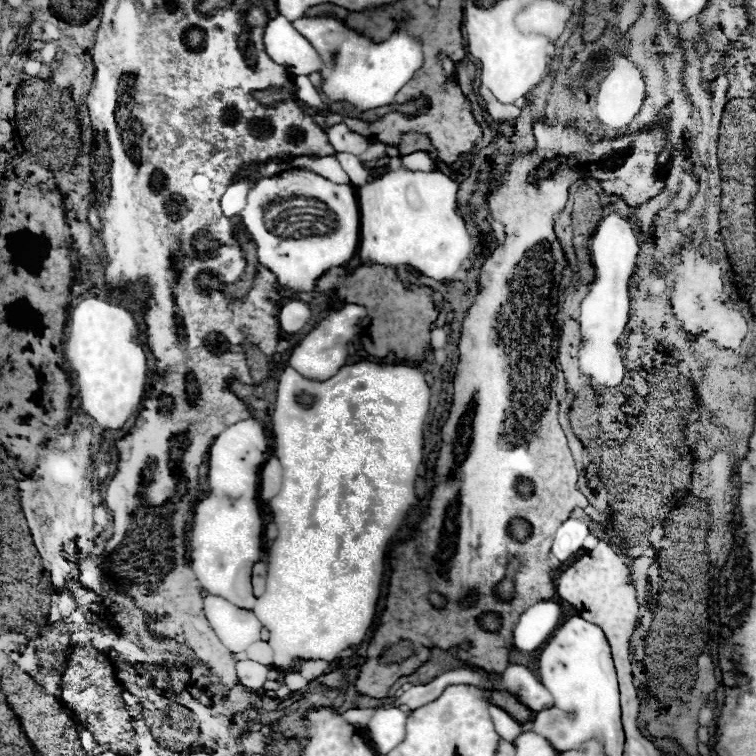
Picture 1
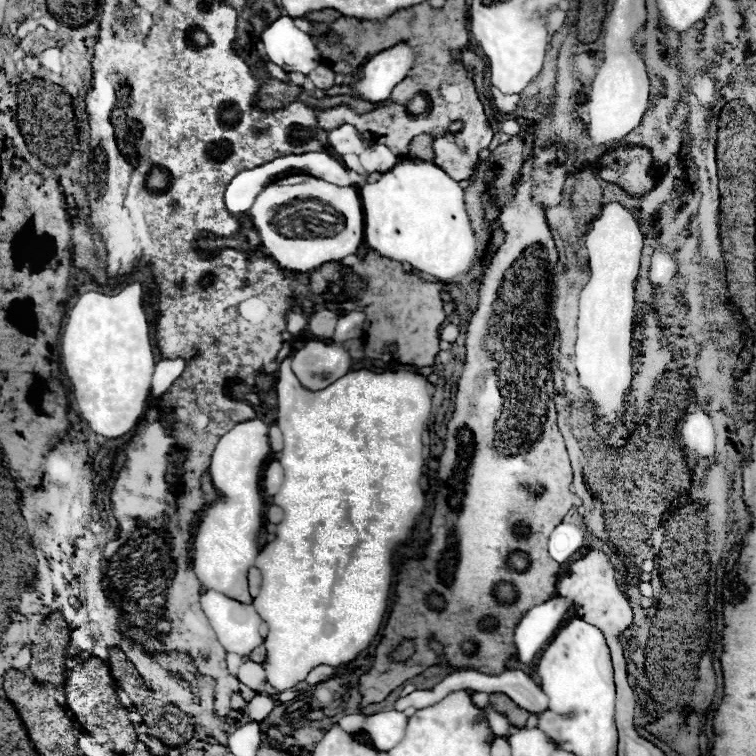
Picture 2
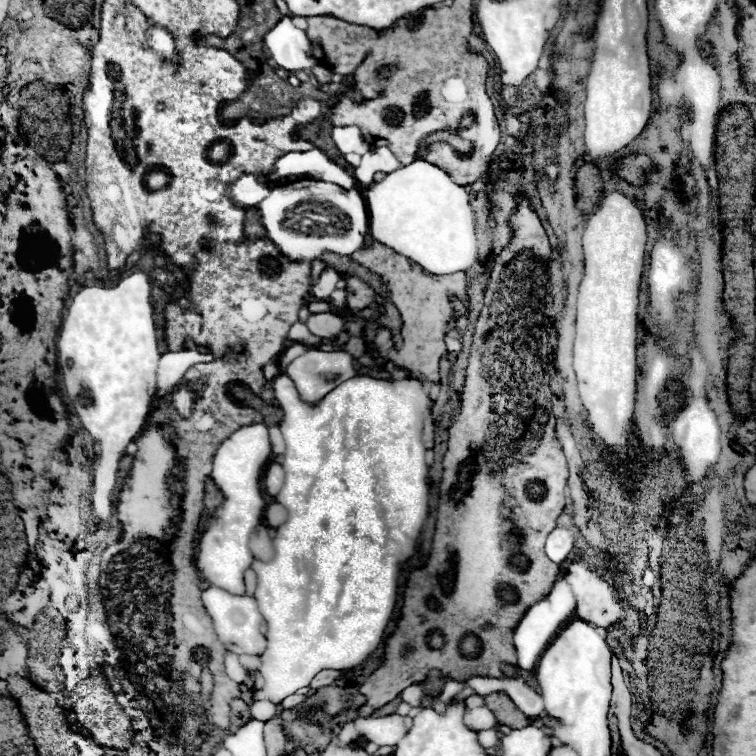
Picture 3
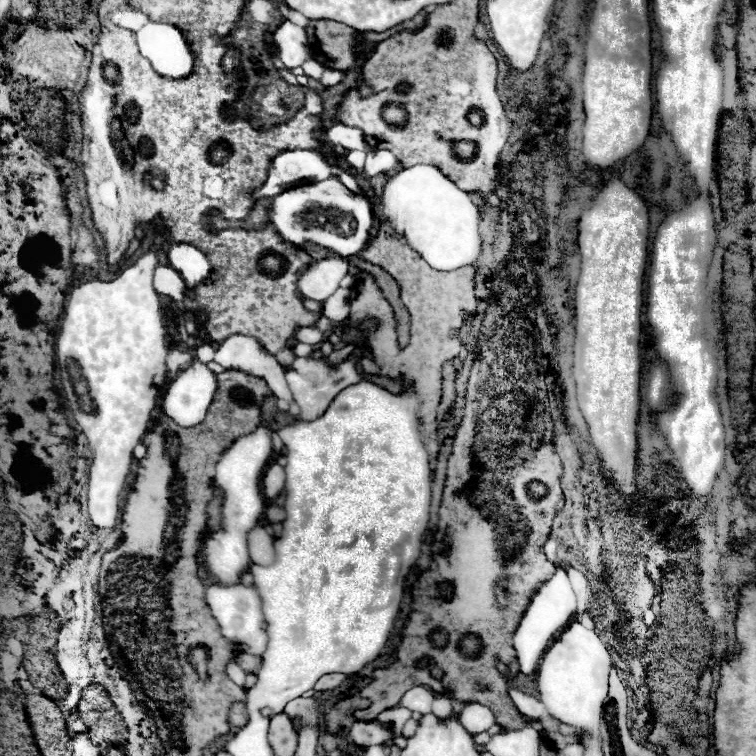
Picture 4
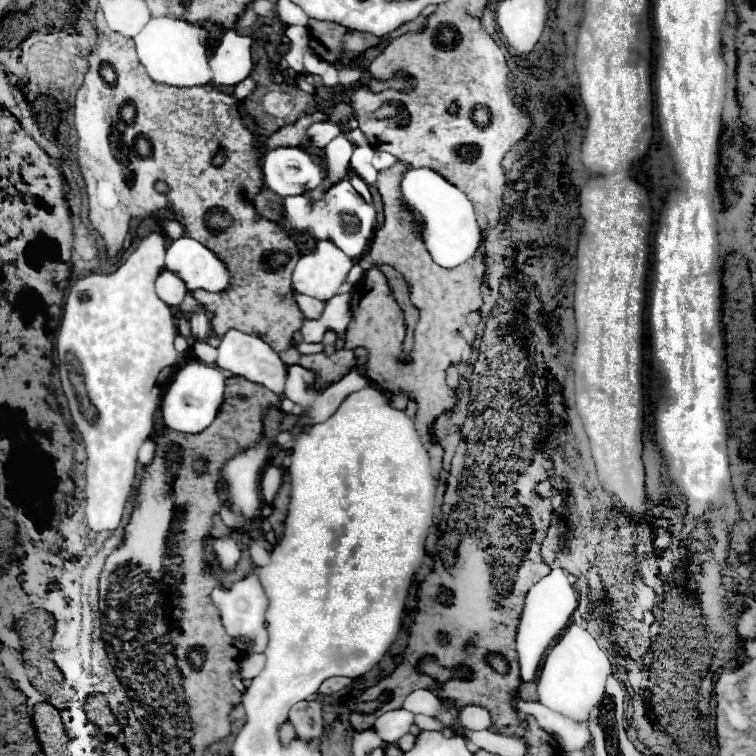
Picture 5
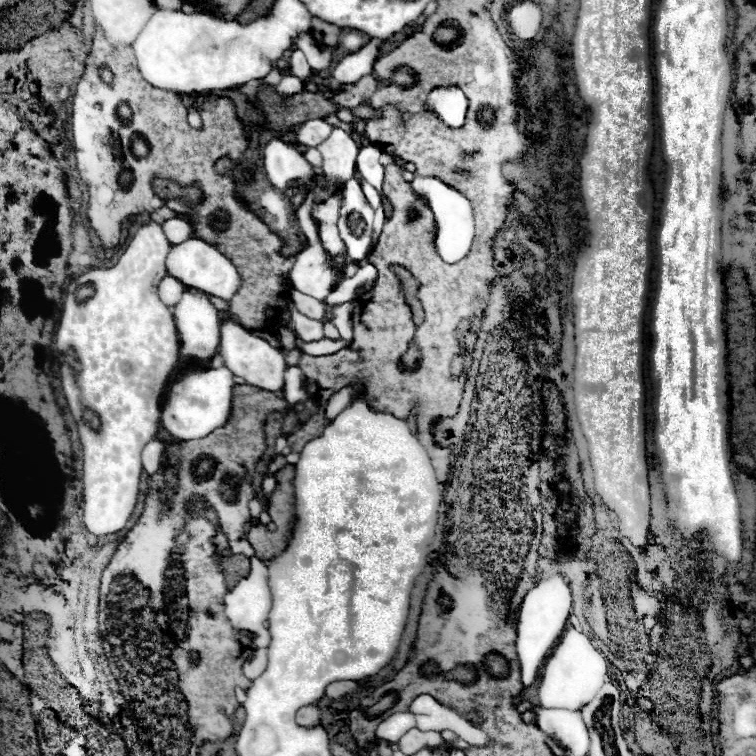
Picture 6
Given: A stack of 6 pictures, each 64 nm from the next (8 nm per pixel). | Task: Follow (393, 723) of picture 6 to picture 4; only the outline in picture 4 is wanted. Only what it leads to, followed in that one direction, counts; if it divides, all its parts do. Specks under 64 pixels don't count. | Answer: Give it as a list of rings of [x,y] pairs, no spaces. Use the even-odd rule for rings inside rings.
[[[394,708],[394,710],[382,712],[376,720],[384,726],[390,726],[388,728],[391,730],[393,737],[398,738],[402,735],[404,724],[411,715],[412,712],[407,708]]]

